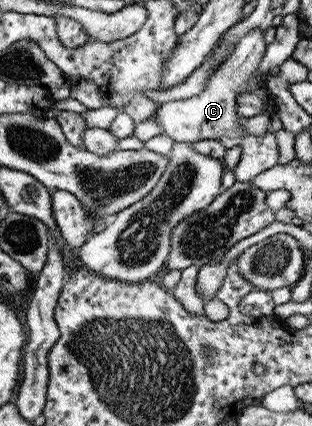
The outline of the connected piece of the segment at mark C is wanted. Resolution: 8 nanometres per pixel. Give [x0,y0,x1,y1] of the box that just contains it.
[152,29,265,143]

